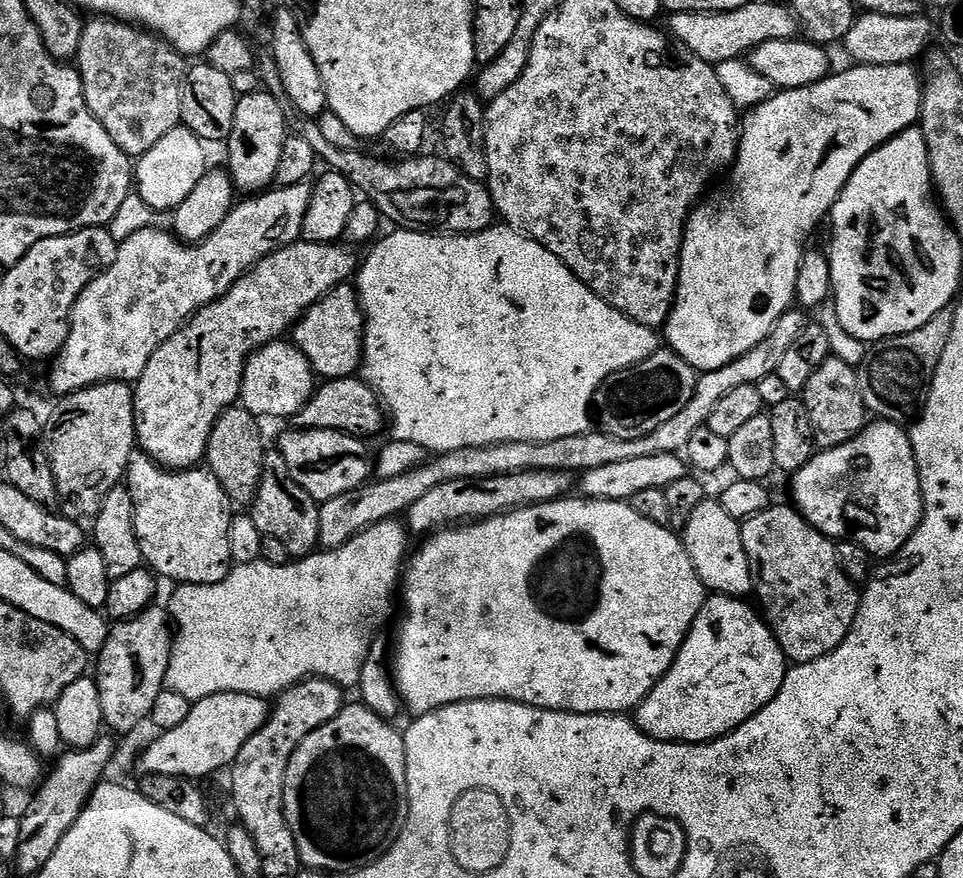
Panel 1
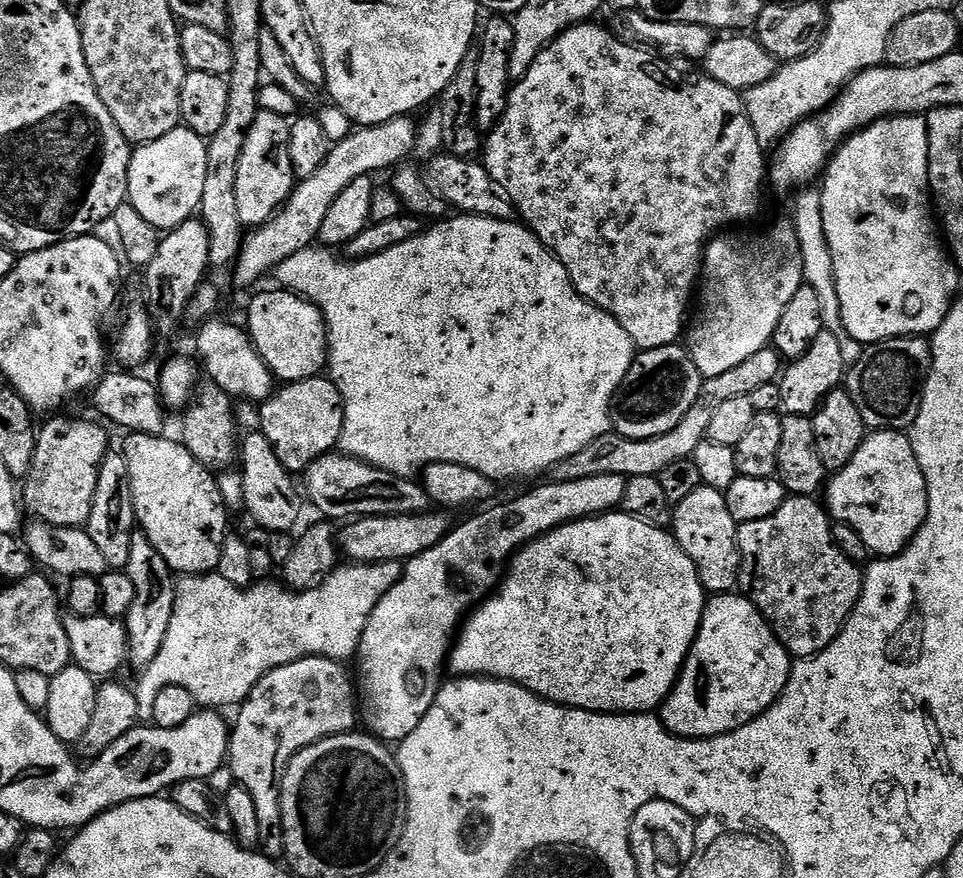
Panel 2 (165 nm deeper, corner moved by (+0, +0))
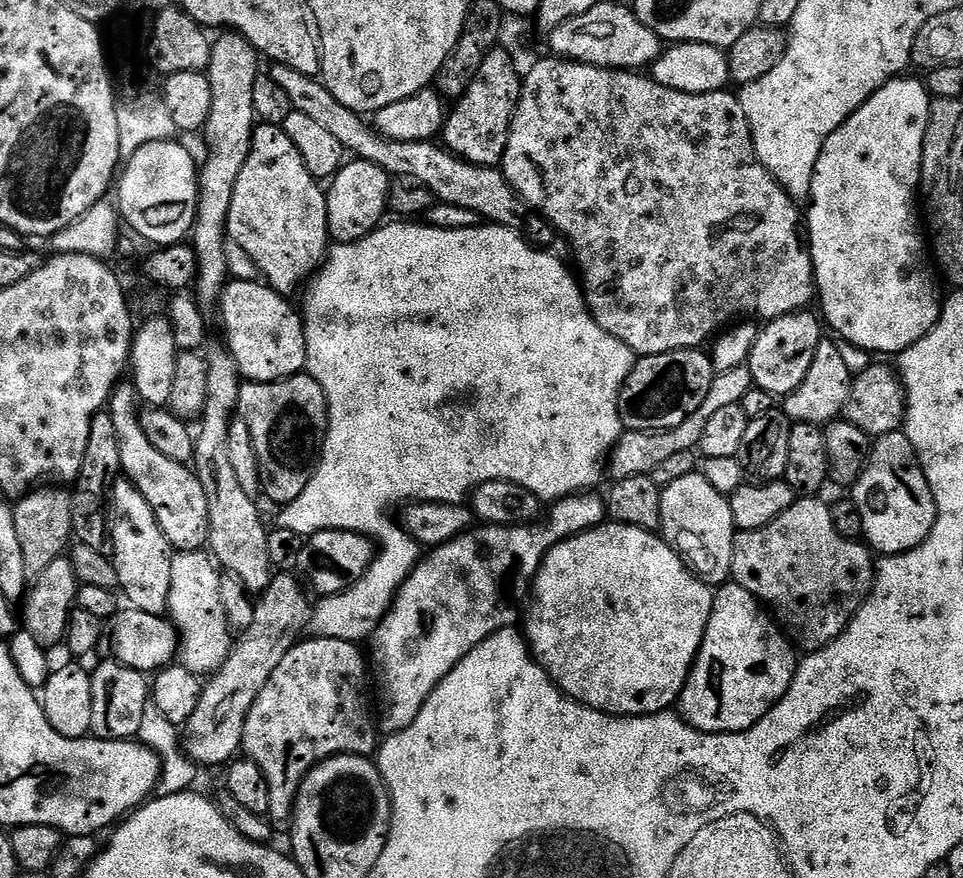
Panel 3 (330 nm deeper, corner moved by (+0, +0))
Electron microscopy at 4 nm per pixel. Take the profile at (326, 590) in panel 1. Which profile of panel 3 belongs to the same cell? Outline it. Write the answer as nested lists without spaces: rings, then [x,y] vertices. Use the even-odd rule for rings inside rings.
[[[207,551],[173,555],[168,612],[178,633],[179,663],[197,674],[217,672],[232,651],[234,636],[231,636],[233,633],[222,607],[221,579],[217,565]]]

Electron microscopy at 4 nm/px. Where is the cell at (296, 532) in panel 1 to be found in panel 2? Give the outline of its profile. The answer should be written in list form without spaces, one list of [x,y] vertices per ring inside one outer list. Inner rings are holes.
[[[255,430],[246,435],[242,440],[242,449],[239,451],[238,458],[240,462],[244,462],[242,473],[244,475],[244,508],[249,512],[262,527],[265,528],[265,533],[271,534],[274,532],[292,532],[295,529],[295,524],[300,520],[300,496],[302,500],[302,492],[296,489],[293,473],[279,461],[278,454],[275,452],[275,446],[264,436],[260,430]]]

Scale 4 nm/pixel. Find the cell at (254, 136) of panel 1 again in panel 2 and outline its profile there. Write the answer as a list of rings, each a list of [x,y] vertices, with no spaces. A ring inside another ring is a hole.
[[[257,111],[254,126],[246,134],[246,146],[242,146],[242,158],[238,158],[238,182],[234,186],[241,225],[263,226],[291,201],[288,199],[292,196],[292,187],[298,184],[290,162],[291,133],[289,117]]]

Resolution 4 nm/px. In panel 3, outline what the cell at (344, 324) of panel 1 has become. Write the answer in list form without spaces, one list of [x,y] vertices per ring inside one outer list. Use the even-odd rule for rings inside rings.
[[[236,280],[225,284],[224,294],[220,297],[218,316],[224,319],[224,332],[228,335],[226,347],[238,366],[241,377],[245,381],[274,383],[278,380],[290,379],[305,371],[308,359],[308,335],[304,332],[304,322],[299,311],[288,305],[289,301],[268,287],[267,283],[255,284],[252,280]]]

